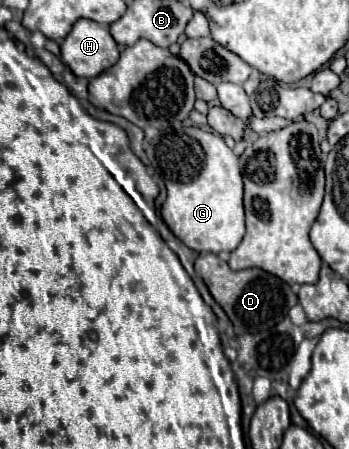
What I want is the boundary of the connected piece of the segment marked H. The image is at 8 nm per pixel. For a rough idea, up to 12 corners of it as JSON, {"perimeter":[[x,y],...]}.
{"perimeter":[[78,20],[62,62],[92,80],[118,62],[108,26]]}

